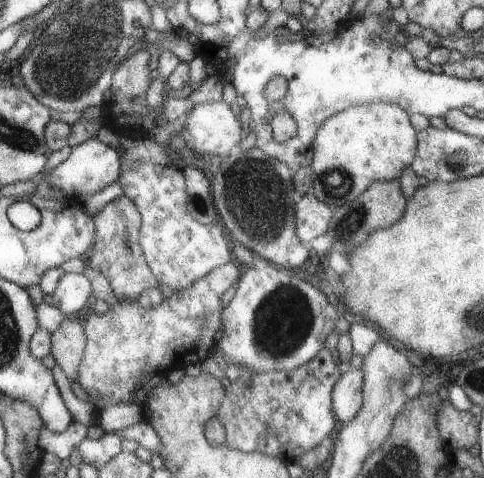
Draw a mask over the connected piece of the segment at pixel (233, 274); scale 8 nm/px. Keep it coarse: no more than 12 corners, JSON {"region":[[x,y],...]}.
{"region":[[235,260],[155,308],[118,301],[82,322],[75,380],[95,415],[135,380],[214,348]]}

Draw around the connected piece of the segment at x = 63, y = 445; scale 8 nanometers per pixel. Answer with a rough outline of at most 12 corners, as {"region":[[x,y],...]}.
{"region":[[73,420],[61,432],[42,427],[37,445],[63,460],[86,437],[87,427]]}

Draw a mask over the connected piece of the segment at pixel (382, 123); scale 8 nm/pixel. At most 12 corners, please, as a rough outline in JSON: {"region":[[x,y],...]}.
{"region":[[397,104],[345,108],[311,142],[310,193],[337,206],[399,178],[417,131]]}

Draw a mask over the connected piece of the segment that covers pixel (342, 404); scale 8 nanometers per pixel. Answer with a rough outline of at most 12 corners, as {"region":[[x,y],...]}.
{"region":[[349,369],[331,388],[335,426],[361,406],[361,369]]}

